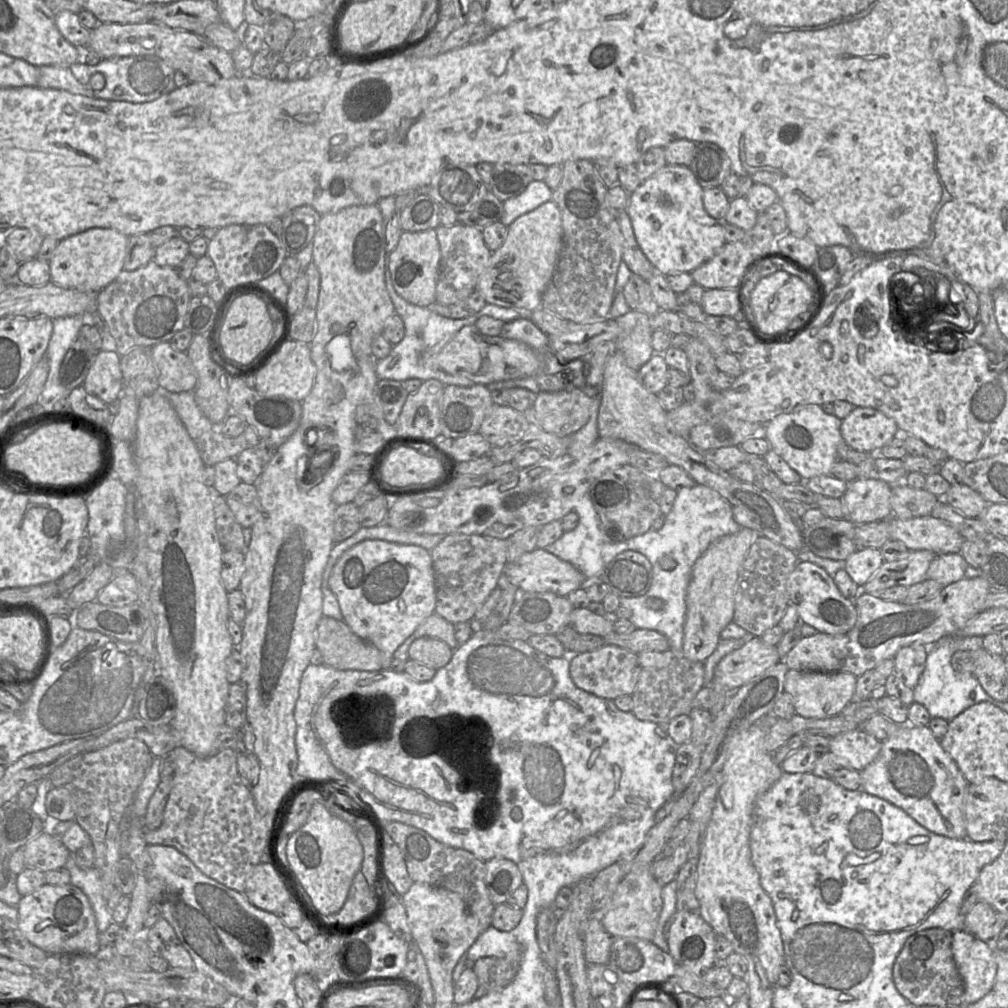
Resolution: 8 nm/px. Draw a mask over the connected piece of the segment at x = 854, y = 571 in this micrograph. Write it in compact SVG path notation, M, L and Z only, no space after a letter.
M865 548L856 550L844 562L844 569L853 582L863 587L877 572L884 560L879 549Z

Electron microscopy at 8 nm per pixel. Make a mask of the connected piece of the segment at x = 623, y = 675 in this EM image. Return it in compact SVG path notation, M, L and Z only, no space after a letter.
M604 644L593 651L572 653L569 661L570 676L578 688L610 700L624 695L631 696L642 670L636 653L612 644Z

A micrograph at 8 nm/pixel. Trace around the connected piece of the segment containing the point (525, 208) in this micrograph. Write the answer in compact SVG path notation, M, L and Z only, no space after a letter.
M544 180L530 182L523 193L503 202L504 210L499 222L508 227L521 215L552 200L552 193Z

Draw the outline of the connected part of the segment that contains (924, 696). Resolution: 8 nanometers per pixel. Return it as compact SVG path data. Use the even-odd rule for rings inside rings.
M960 635L942 637L933 644L924 644L928 648L928 654L925 668L913 689L913 701L924 706L931 718L951 721L974 704L989 702L995 705L993 698L983 690L978 680L971 673L954 671L950 662L955 652L978 650L982 644L982 636ZM971 692L974 692L973 698L970 698Z

